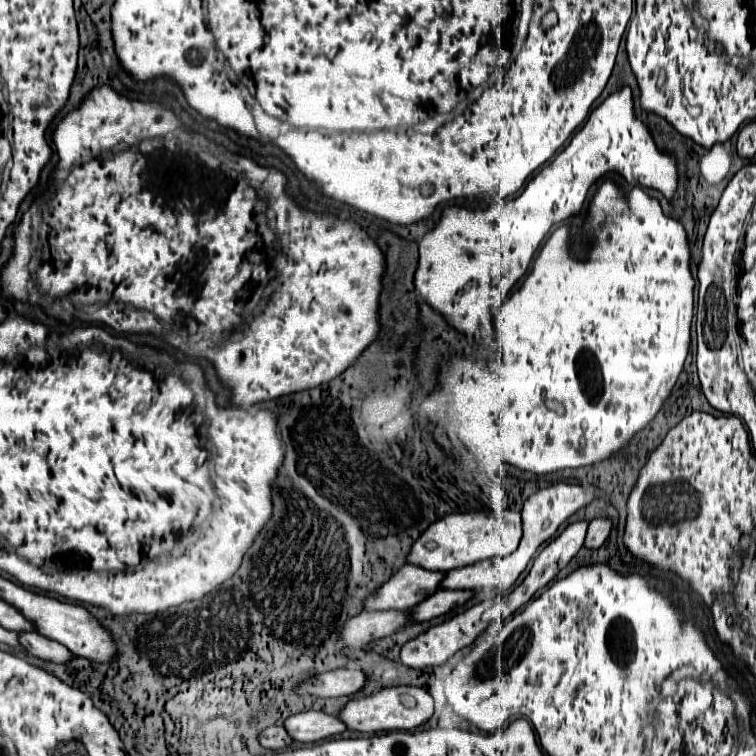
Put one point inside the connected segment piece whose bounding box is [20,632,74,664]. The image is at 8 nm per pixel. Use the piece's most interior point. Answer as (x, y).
(40, 646)

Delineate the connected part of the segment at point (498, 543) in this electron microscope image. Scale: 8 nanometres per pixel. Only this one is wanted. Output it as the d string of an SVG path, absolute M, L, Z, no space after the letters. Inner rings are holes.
M514 510L496 512L466 512L466 514L448 514L434 522L412 546L408 554L408 564L422 566L426 570L448 572L452 568L462 568L486 558L508 556L516 550L522 538L522 516Z

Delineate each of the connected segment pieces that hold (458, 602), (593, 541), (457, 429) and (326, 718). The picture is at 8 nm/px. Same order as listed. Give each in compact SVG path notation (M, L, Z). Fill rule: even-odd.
M438 590L436 594L432 594L424 602L420 602L416 608L412 608L412 618L414 618L414 622L432 620L432 618L436 618L440 614L446 614L454 606L462 606L464 602L468 602L468 598L470 598L470 592Z
M594 518L590 522L584 546L586 548L600 548L606 542L606 538L610 536L610 530L612 530L612 520L610 518Z
M606 180L596 196L592 198L590 204L590 214L586 220L586 234L588 240L592 242L588 260L576 260L568 252L568 228L560 226L548 242L542 246L540 254L535 258L528 278L522 282L522 286L500 306L496 318L494 318L494 330L496 330L496 342L498 342L498 354L492 362L484 360L454 360L448 362L442 380L440 380L440 390L426 396L424 402L418 406L416 416L418 420L432 420L432 436L438 444L442 444L444 449L454 458L458 465L466 472L471 473L475 482L485 491L489 482L493 483L488 466L496 458L520 468L528 470L534 474L548 474L564 468L578 468L578 466L588 466L600 460L610 458L614 452L618 452L622 446L626 446L636 432L640 432L662 408L664 400L670 396L680 372L682 372L688 350L690 350L690 329L694 309L694 278L690 274L690 248L686 240L686 232L680 226L680 222L664 216L658 200L652 200L648 194L644 194L640 188L634 188L628 196L610 180ZM556 402L562 406L564 414L558 418L556 412L552 412L548 406ZM612 436L612 446L604 442L604 438Z
M314 710L290 716L284 726L296 742L304 742L304 744L318 742L346 730L340 718L330 716L326 712L314 712Z

